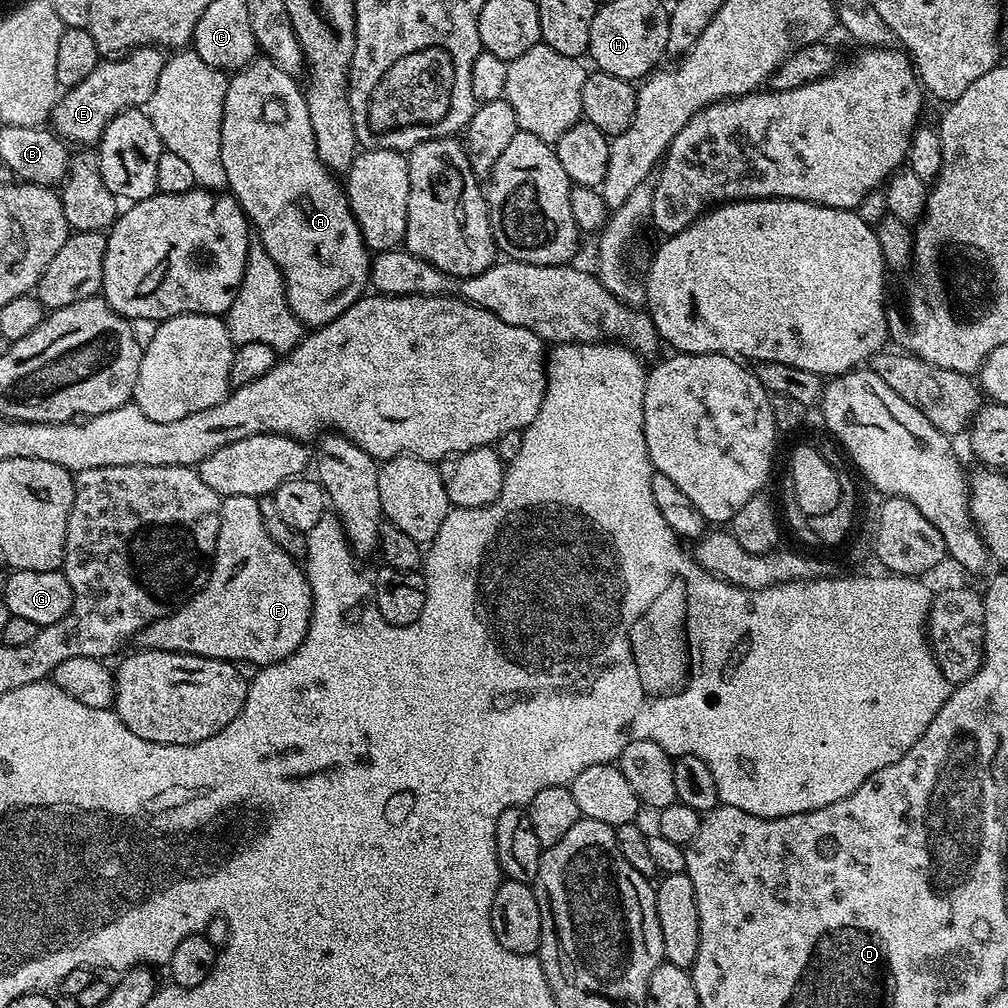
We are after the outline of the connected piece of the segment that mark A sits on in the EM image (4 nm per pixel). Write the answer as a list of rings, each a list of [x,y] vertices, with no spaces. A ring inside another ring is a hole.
[[[267,58],[251,60],[239,69],[229,79],[226,90],[220,149],[227,191],[240,203],[254,229],[255,239],[277,263],[285,282],[290,310],[305,325],[319,326],[338,318],[338,314],[365,295],[370,284],[368,272],[372,269],[372,256],[348,205],[345,185],[341,181],[339,184],[332,169],[318,158],[314,129],[310,127],[310,110],[304,101],[301,85],[296,83],[297,77],[286,74],[286,70]]]

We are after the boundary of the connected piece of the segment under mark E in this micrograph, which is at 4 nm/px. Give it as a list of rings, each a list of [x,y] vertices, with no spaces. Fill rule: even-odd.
[[[156,46],[133,48],[119,58],[101,59],[88,77],[82,78],[78,86],[67,89],[57,99],[50,117],[55,134],[72,146],[99,145],[100,135],[119,112],[125,112],[127,108],[143,109],[150,102],[165,59],[165,53]]]

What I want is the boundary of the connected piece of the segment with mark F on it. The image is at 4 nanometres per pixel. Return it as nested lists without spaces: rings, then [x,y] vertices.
[[[226,496],[220,502],[218,542],[206,586],[176,611],[140,631],[138,643],[144,650],[188,652],[192,656],[233,662],[249,660],[255,666],[277,664],[298,650],[302,638],[306,638],[311,613],[312,591],[303,567],[276,545],[274,538],[270,538],[259,499],[255,496]]]

